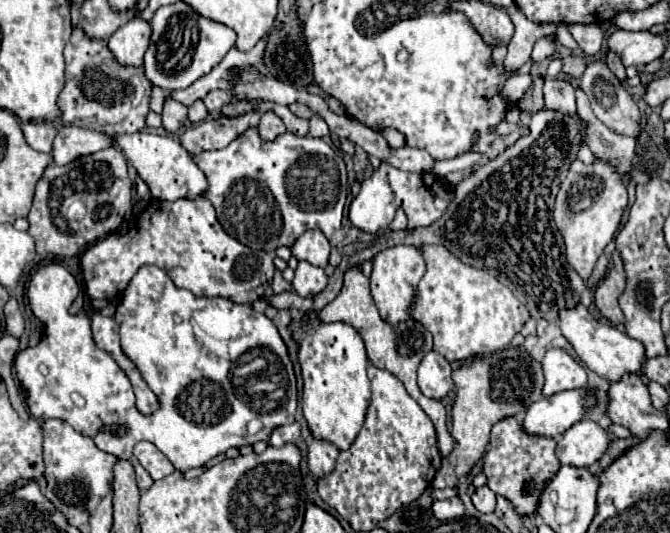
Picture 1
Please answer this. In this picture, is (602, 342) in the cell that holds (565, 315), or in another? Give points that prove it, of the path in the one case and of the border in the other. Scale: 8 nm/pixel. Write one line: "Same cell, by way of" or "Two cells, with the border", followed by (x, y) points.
Same cell, by way of (594, 345)

